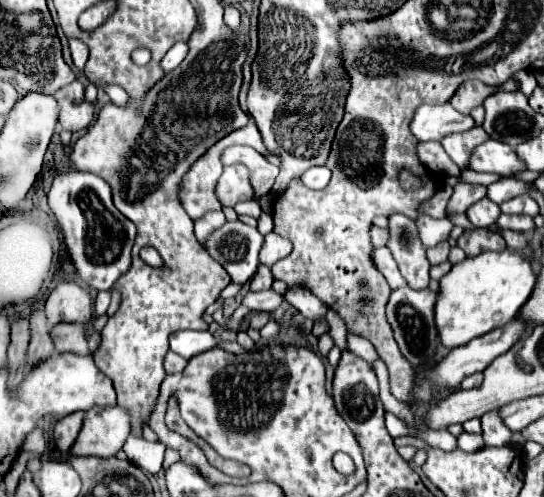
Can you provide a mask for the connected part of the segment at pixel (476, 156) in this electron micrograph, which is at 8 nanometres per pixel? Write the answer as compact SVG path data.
M485 141L481 145L477 145L471 153L469 159L469 169L479 171L479 173L497 173L501 177L509 177L515 173L525 171L523 163L517 159L515 151L501 143L501 141Z

